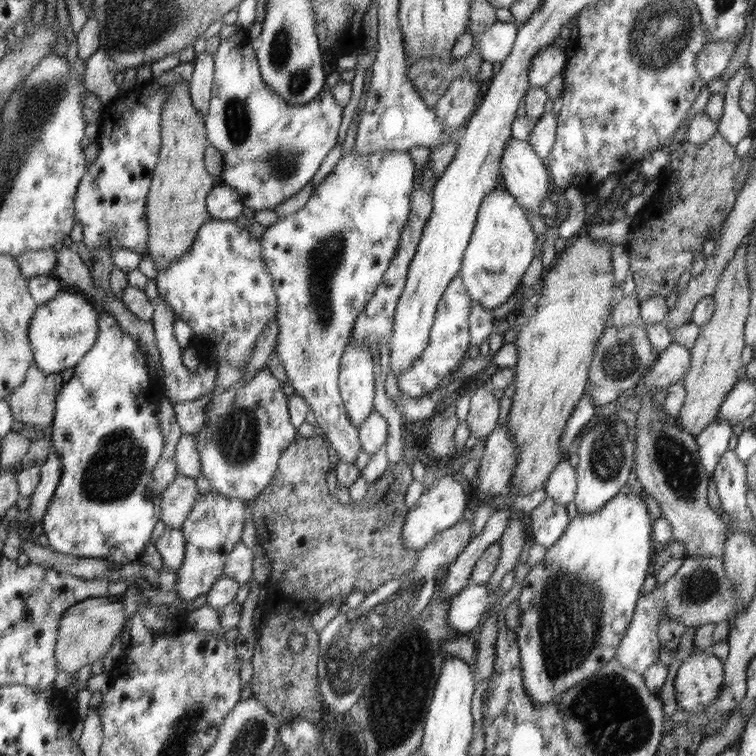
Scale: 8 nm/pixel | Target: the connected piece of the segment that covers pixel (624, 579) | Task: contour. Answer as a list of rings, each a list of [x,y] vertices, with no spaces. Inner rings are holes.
[[[623,490],[612,498],[610,502],[606,503],[602,509],[595,513],[577,513],[572,521],[569,521],[565,533],[560,537],[560,540],[553,544],[544,555],[544,559],[528,574],[522,582],[522,591],[518,596],[518,606],[520,606],[520,620],[516,626],[514,633],[516,633],[516,642],[519,648],[519,657],[522,668],[523,689],[527,691],[527,696],[531,698],[531,702],[535,704],[555,704],[555,698],[562,692],[574,688],[578,682],[588,679],[595,675],[604,664],[609,663],[618,654],[619,643],[622,642],[623,636],[627,632],[628,624],[631,624],[632,614],[635,614],[636,600],[640,598],[642,592],[642,584],[648,576],[648,570],[652,566],[652,518],[648,514],[644,496],[640,492],[634,490]]]

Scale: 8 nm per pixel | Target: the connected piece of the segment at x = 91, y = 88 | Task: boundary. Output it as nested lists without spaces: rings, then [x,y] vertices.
[[[100,47],[90,58],[86,59],[84,84],[88,92],[100,98],[105,105],[113,102],[120,93],[120,86],[114,81],[117,72],[116,62]]]

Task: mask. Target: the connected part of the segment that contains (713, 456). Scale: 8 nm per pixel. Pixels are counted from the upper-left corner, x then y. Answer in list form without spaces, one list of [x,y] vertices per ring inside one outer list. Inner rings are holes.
[[[717,419],[695,436],[699,443],[699,454],[702,457],[703,468],[706,469],[708,477],[713,476],[720,458],[728,450],[732,433],[734,433],[732,432],[732,424],[728,420]]]

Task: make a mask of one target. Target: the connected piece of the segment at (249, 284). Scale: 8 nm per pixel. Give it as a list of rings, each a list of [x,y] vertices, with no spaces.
[[[212,219],[204,224],[198,230],[189,252],[176,258],[154,280],[159,296],[192,328],[194,338],[190,345],[196,348],[202,358],[211,360],[216,366],[222,361],[247,365],[258,336],[268,322],[275,320],[276,311],[279,310],[275,282],[265,268],[258,240],[250,234],[247,227],[240,228],[233,221]]]

